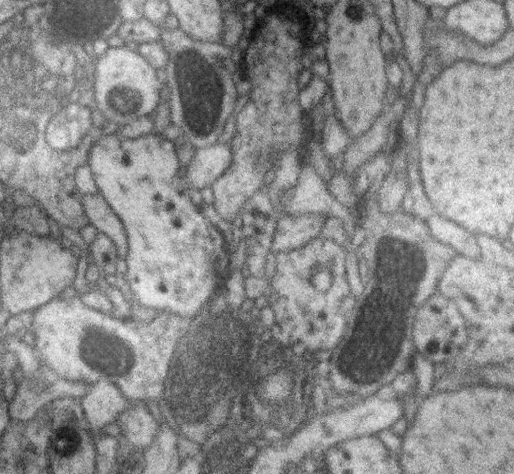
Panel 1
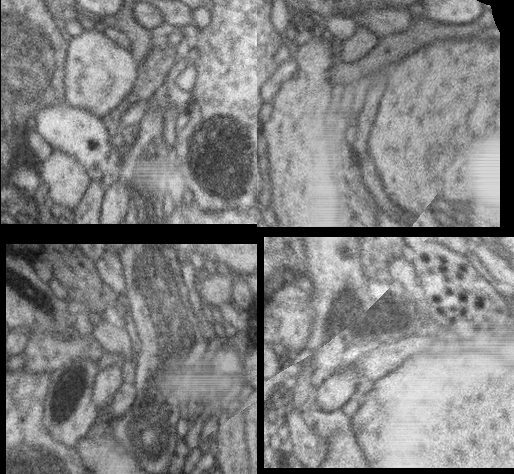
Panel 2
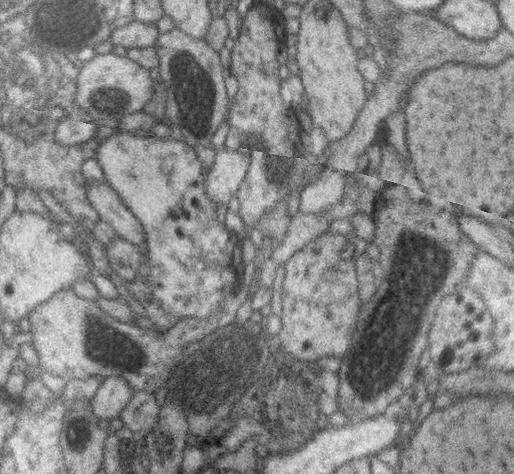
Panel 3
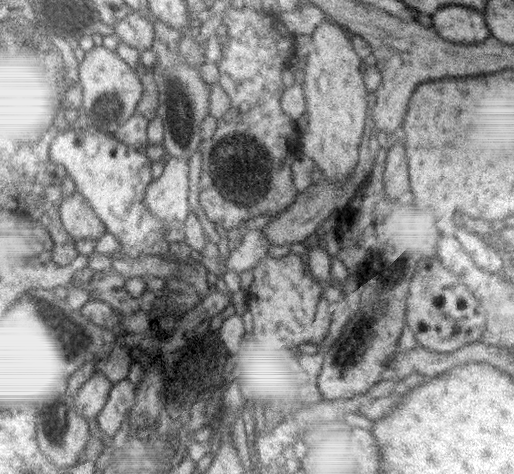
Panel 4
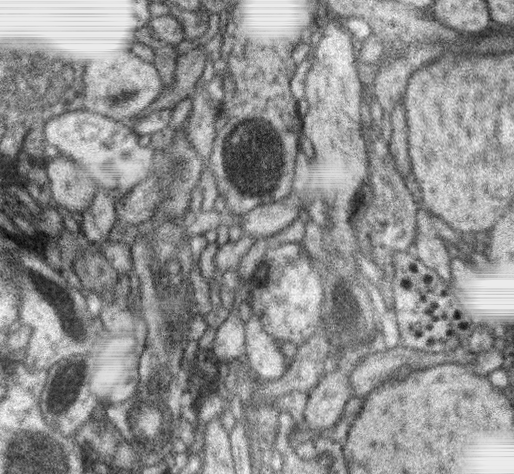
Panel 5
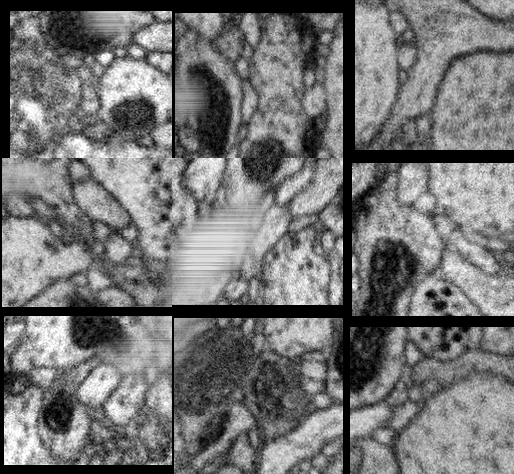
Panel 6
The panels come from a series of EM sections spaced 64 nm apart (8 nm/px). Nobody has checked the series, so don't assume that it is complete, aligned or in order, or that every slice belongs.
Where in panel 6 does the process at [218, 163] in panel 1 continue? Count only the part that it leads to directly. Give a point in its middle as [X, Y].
[205, 175]

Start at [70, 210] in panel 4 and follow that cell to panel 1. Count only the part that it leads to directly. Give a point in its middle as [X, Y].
[100, 216]

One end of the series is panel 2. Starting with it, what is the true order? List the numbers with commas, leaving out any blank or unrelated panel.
2, 5, 4, 6, 3, 1

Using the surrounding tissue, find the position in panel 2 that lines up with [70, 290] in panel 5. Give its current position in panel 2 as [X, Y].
[62, 300]

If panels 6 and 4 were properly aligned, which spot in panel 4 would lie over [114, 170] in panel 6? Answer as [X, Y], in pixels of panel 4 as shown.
[100, 189]

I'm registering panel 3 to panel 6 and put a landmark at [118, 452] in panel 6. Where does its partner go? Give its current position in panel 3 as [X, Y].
[131, 455]

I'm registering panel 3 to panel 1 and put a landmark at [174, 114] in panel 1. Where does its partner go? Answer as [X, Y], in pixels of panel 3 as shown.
[170, 113]

